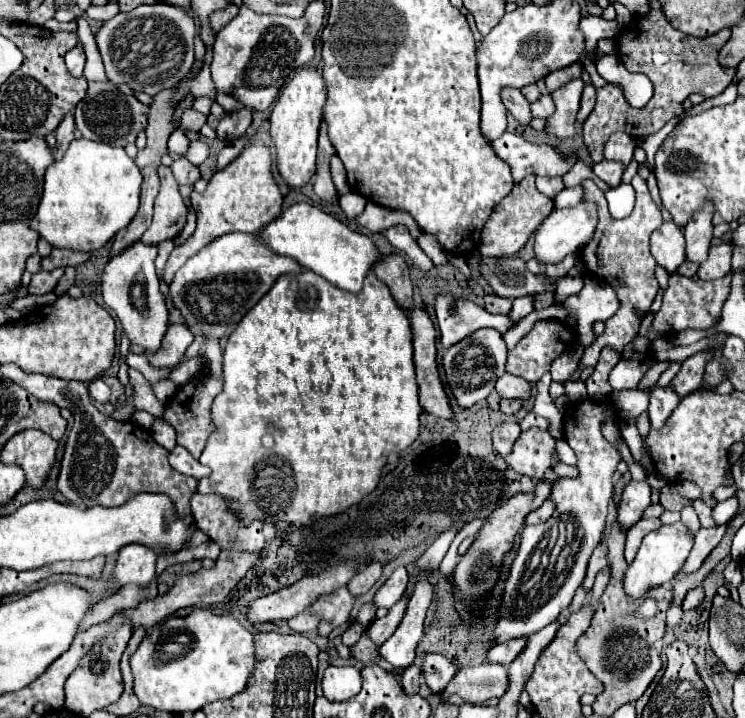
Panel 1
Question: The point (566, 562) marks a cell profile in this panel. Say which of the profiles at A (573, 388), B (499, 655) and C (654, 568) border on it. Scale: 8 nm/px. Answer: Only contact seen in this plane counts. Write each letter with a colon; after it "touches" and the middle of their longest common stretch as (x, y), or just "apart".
A: touches (578, 400)
B: touches (512, 638)
C: apart

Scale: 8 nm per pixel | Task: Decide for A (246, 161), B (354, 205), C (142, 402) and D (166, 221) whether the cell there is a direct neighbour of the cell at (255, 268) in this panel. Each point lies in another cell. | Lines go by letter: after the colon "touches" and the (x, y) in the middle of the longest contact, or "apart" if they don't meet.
A: touches (207, 244)
B: apart
C: apart
D: apart

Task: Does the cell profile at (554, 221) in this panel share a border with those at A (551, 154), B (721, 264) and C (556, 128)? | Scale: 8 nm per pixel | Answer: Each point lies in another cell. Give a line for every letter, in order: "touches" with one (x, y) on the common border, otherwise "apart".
A: apart
B: apart
C: apart

